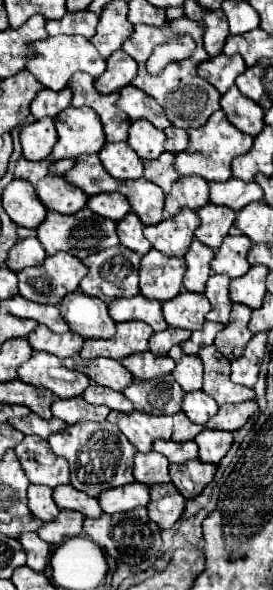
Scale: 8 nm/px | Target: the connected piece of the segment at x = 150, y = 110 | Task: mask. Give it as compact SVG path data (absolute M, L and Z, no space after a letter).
M126 85L120 91L116 105L128 115L130 121L146 119L152 125L156 125L156 129L166 129L168 125L172 125L168 121L168 117L164 115L164 109L160 109L160 105L152 97L148 97L144 91L140 91L132 85Z

